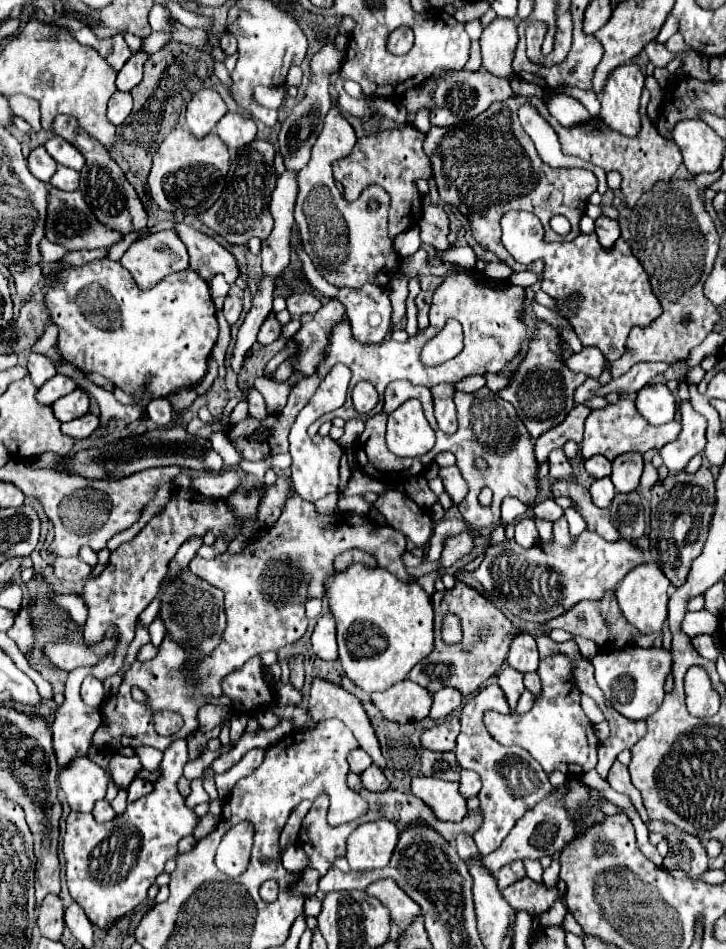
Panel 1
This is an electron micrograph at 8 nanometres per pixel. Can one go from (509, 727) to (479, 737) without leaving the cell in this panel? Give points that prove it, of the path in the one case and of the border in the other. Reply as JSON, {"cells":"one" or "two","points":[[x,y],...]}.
{"cells":"two","points":[[485,715],[484,723],[486,724],[487,730],[495,737],[495,740],[498,740],[498,743],[507,746],[517,746]]}

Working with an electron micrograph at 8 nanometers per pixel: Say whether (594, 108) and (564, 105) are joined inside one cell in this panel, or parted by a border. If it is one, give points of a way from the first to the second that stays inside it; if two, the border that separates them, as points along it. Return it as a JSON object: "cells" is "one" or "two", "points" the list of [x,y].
{"cells":"two","points":[[555,93],[568,94],[568,96],[572,96],[572,98],[575,98],[576,100],[578,99],[587,108],[592,118]]}

